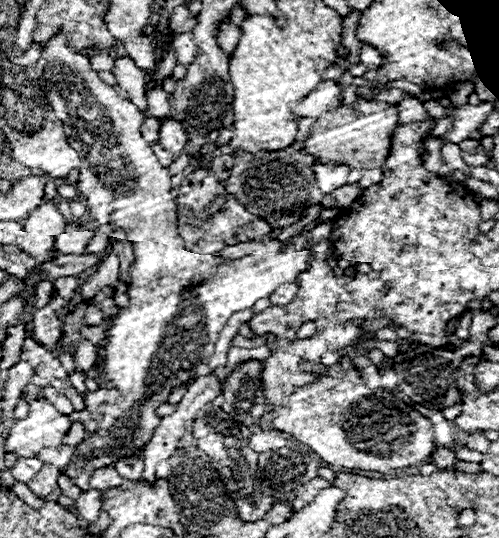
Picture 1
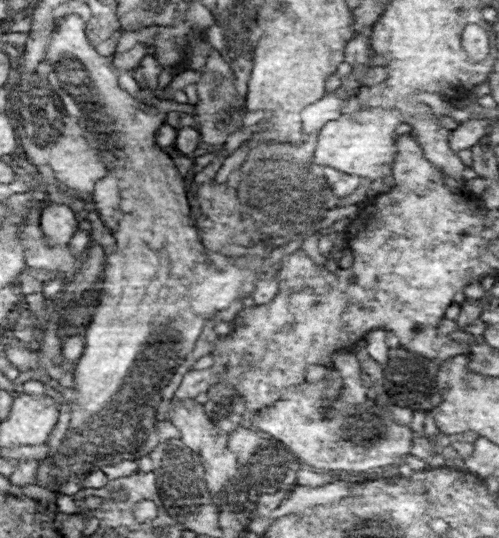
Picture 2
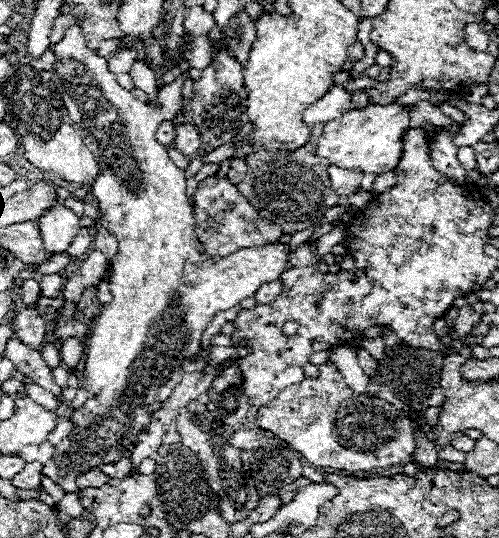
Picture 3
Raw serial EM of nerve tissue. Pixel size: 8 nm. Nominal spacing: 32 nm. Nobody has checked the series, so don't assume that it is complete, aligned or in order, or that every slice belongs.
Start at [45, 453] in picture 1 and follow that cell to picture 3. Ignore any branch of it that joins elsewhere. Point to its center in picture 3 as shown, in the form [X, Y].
[42, 453]

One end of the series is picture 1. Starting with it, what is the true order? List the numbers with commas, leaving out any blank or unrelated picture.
1, 3, 2

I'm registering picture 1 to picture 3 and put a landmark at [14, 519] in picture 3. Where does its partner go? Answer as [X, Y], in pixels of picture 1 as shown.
[29, 521]

